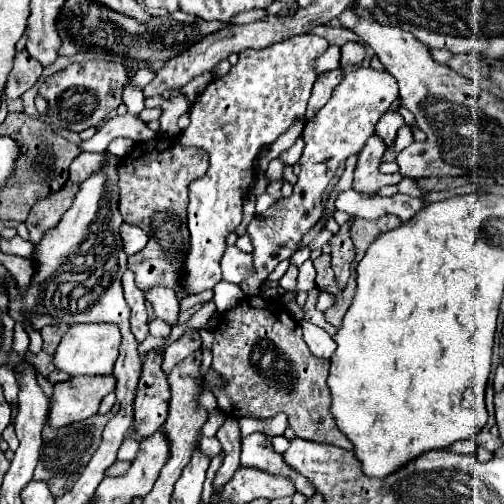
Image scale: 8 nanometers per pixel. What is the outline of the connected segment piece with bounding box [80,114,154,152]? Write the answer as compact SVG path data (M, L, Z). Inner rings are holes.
M132 114L116 116L106 120L104 126L94 134L94 138L84 140L80 148L86 152L104 152L106 146L118 136L132 138L134 142L144 142L144 140L150 140L154 132L140 120L140 116L132 116Z

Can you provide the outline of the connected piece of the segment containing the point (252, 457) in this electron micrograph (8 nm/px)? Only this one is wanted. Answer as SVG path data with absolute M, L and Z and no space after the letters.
M250 434L242 438L242 450L240 450L240 466L250 466L264 470L268 474L278 474L278 476L288 476L296 484L296 490L302 492L308 500L314 496L312 484L304 480L298 472L292 472L288 466L284 466L284 458L272 450L272 444L268 448L268 438L264 434Z

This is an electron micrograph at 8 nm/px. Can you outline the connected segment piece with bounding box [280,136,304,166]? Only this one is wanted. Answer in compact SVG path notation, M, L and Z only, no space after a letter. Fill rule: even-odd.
M302 136L294 142L294 146L292 148L288 148L286 152L282 152L280 154L280 158L286 162L286 164L296 164L298 160L300 160L300 156L302 156L302 150L304 150L304 140L302 140Z

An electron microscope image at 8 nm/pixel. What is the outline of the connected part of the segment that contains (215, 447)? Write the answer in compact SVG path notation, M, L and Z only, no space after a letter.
M204 438L204 440L200 440L200 444L202 444L202 452L208 454L210 458L214 458L222 450L220 442L216 438Z

